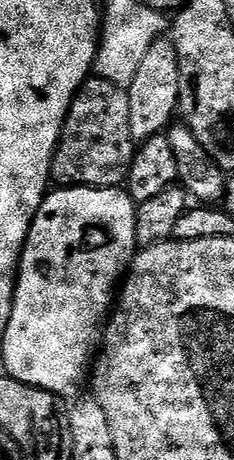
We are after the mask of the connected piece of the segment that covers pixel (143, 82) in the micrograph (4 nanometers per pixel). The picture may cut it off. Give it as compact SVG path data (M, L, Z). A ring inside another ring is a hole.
M158 39L154 46L150 46L150 50L146 50L146 55L138 65L138 74L134 74L134 82L127 85L126 91L130 98L130 130L133 140L143 142L152 136L159 136L173 123L180 106L180 63L172 39Z

